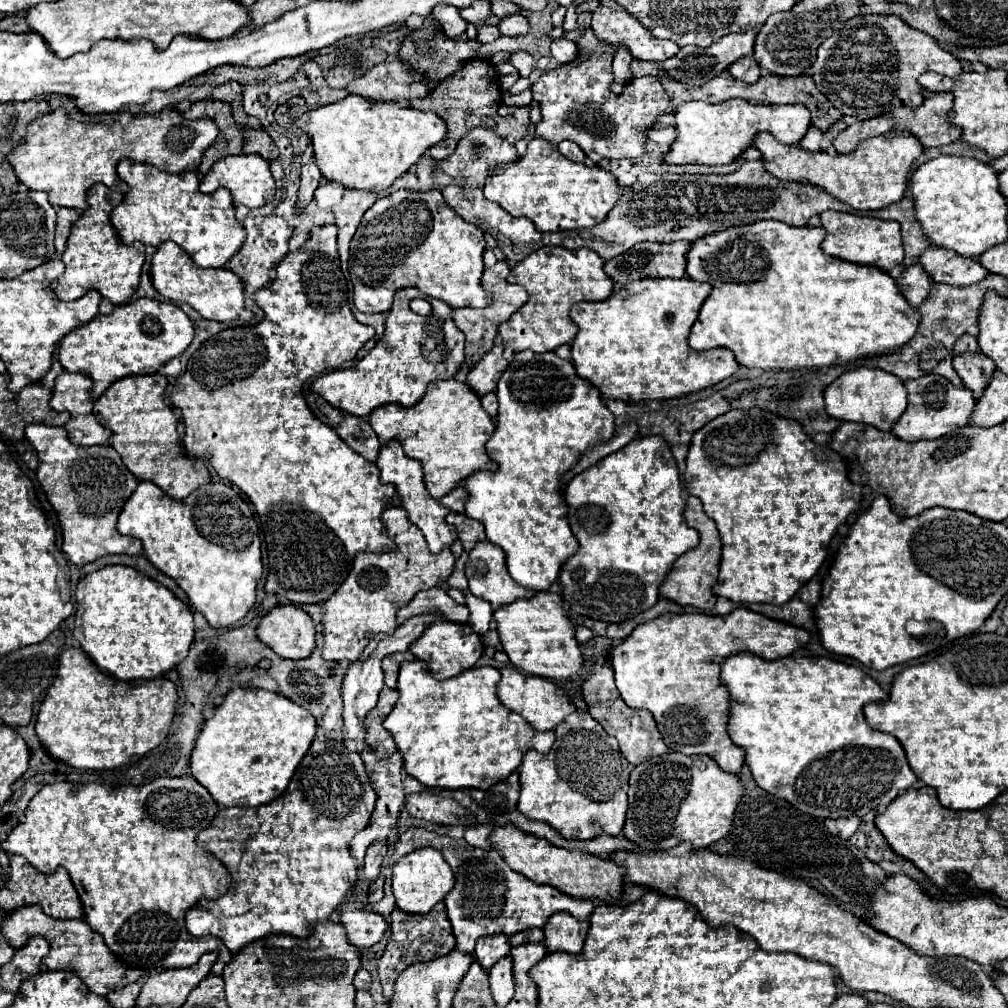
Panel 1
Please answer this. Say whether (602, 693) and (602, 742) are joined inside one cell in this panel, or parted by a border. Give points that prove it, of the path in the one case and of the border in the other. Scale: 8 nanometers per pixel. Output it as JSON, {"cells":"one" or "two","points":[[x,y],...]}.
{"cells":"two","points":[[588,711],[603,726],[607,734],[617,739],[621,754],[634,767]]}

